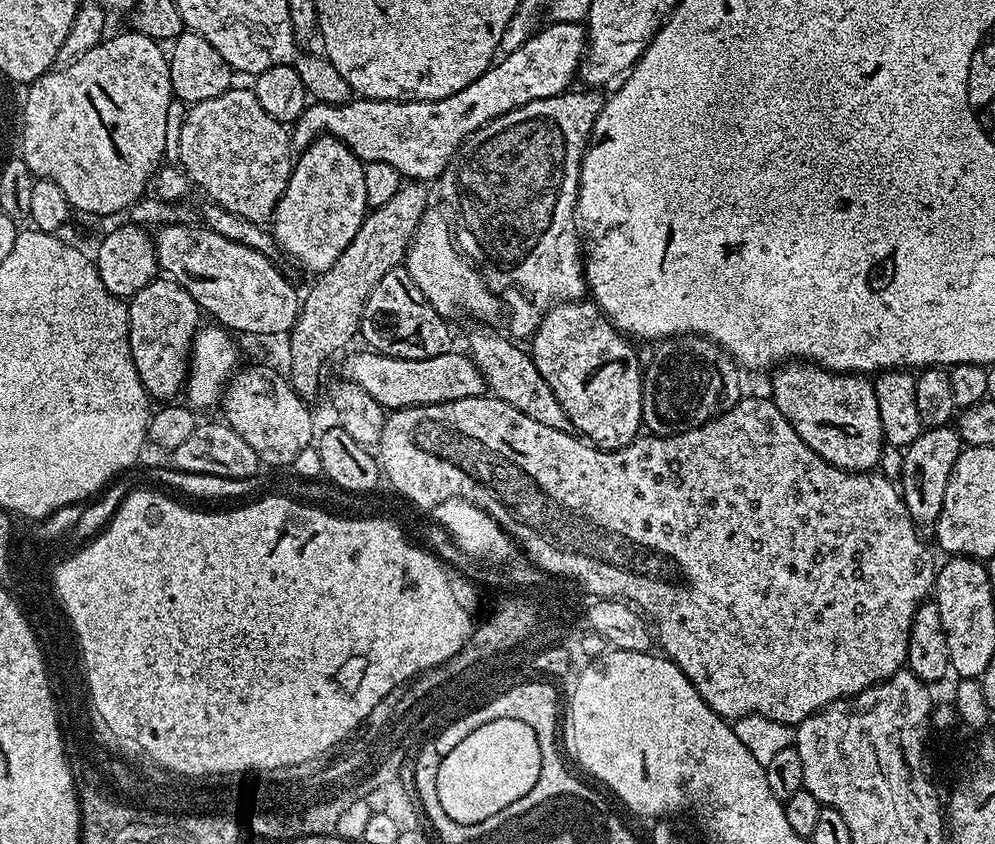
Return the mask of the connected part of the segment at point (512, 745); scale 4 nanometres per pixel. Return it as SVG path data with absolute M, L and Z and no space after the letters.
M498 718L494 722L486 722L486 726L478 726L478 730L466 734L450 754L441 756L438 766L438 778L436 786L437 798L442 801L442 807L446 814L450 815L454 822L464 824L482 823L486 818L498 814L503 807L518 802L526 794L529 794L535 783L538 782L540 768L540 754L537 751L538 738L526 722L518 722L514 718Z

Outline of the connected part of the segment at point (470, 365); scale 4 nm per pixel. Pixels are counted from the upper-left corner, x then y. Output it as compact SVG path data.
M363 350L357 356L352 356L344 364L343 375L349 380L353 380L374 402L378 402L385 410L395 410L398 408L413 408L423 404L441 404L442 402L454 402L458 398L474 398L485 395L486 385L482 370L472 361L472 357L463 351L453 350L446 354L438 354L438 358L390 358L383 356L381 352Z

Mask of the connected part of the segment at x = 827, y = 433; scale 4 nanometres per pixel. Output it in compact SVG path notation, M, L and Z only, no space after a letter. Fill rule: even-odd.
M799 358L779 365L772 374L770 398L776 403L778 410L782 410L790 426L798 430L798 438L802 438L802 442L806 442L806 446L810 446L814 454L847 472L870 472L879 465L885 445L882 417L878 414L876 385L867 375L829 372L827 368Z

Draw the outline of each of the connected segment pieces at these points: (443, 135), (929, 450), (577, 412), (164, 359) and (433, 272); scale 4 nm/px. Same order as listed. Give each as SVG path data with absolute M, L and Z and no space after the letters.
M549 23L541 27L536 35L531 36L518 50L503 53L477 80L470 82L458 94L450 94L450 98L441 100L365 100L353 98L342 105L309 103L304 113L291 125L290 135L292 147L303 150L311 146L320 136L333 136L346 145L358 159L365 164L370 162L386 162L400 172L401 177L412 182L439 181L440 175L448 168L458 149L464 141L469 140L482 126L486 126L494 118L502 118L502 114L510 114L510 110L518 110L518 106L526 106L526 102L534 102L542 98L561 96L573 87L572 79L577 79L580 62L586 51L586 28L583 23L562 24Z
M952 426L925 428L917 440L903 449L904 461L898 487L910 518L918 526L935 525L940 517L942 502L946 498L948 475L954 470L954 462L961 451L960 433Z
M561 302L544 315L542 322L538 326L538 330L530 337L530 355L534 366L538 366L538 374L542 374L542 378L546 378L546 382L550 386L550 390L554 390L554 394L558 398L558 402L562 402L562 410L566 410L566 418L569 425L585 441L591 442L595 447L601 450L615 450L617 448L625 448L631 440L641 435L642 425L644 423L644 381L642 379L642 360L636 357L636 352L632 349L633 341L629 339L625 333L619 328L612 325L611 320L596 307L592 302Z
M157 278L152 280L138 294L134 294L127 301L128 333L130 334L130 354L134 358L134 366L138 370L138 378L142 386L148 391L149 397L156 402L172 402L181 395L188 378L188 361L192 350L192 340L202 327L202 309L194 298L177 280L171 278Z
M429 208L420 216L419 226L404 264L409 274L418 282L422 294L425 294L440 316L453 318L452 316L468 314L482 324L497 323L499 316L501 319L500 300L487 289L479 269L460 252L447 217L444 218L435 208Z

